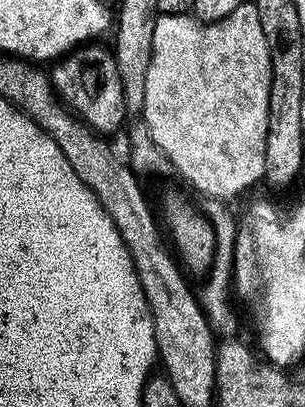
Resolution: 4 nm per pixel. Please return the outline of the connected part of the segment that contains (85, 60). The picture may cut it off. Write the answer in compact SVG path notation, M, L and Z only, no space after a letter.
M98 46L83 47L65 62L59 63L55 67L59 68L52 72L52 80L59 97L67 105L73 106L74 115L84 121L93 132L110 138L110 135L128 120L128 113L122 101L120 75L117 73L113 51L109 47L94 47Z

